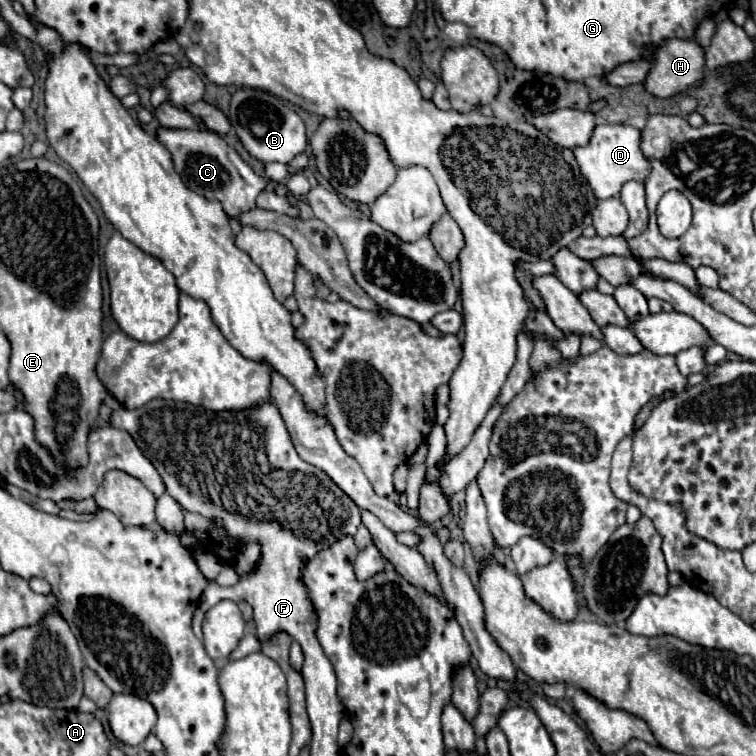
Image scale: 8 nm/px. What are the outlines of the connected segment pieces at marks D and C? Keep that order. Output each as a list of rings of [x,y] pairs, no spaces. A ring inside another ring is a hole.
[[[599,124],[593,130],[593,138],[589,146],[581,146],[573,150],[577,164],[581,168],[581,174],[591,184],[595,196],[599,200],[621,196],[621,188],[629,180],[645,182],[645,176],[649,176],[649,160],[645,160],[645,154],[641,152],[641,130],[627,126],[627,124]]]
[[[159,126],[157,140],[171,152],[175,172],[183,178],[189,190],[205,196],[207,200],[221,202],[229,216],[255,208],[255,198],[267,186],[267,180],[257,176],[241,154],[225,142],[225,138],[209,130],[171,130]]]

